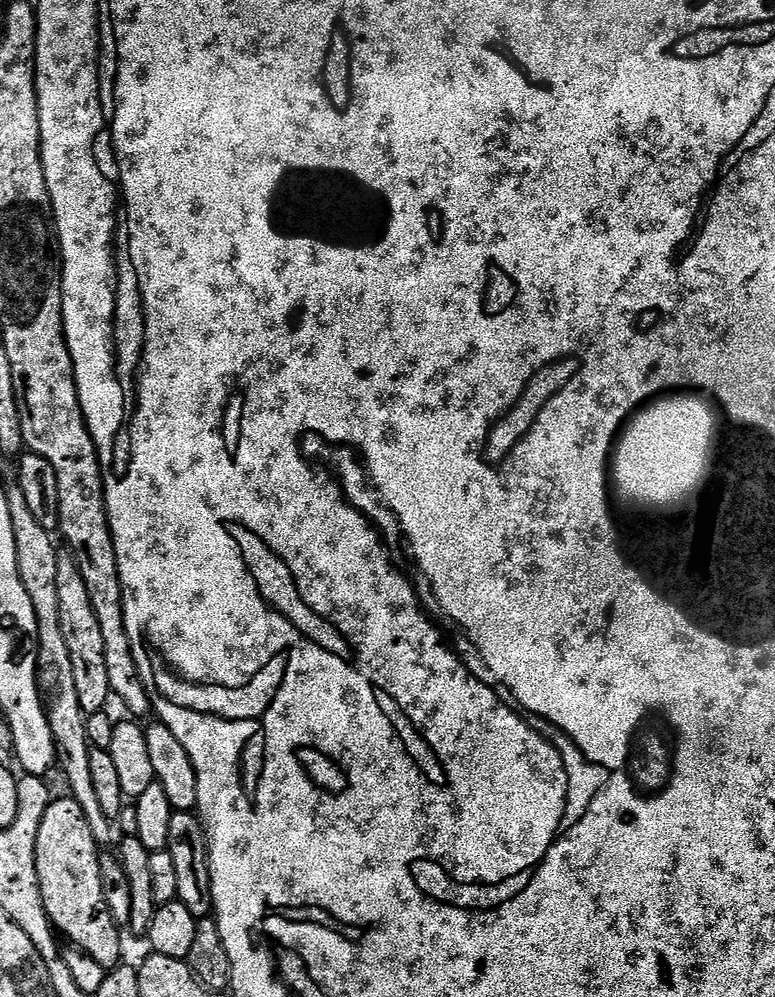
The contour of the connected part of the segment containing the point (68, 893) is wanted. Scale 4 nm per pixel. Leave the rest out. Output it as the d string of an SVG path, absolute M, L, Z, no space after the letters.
M71 795L53 799L38 828L36 866L38 882L41 884L42 902L52 927L63 939L68 939L68 944L73 949L80 949L85 955L100 964L104 970L111 970L121 963L120 957L120 932L108 909L108 903L104 897L102 886L102 874L100 873L101 849L96 843L94 834L86 822L86 814L82 806L73 800Z

